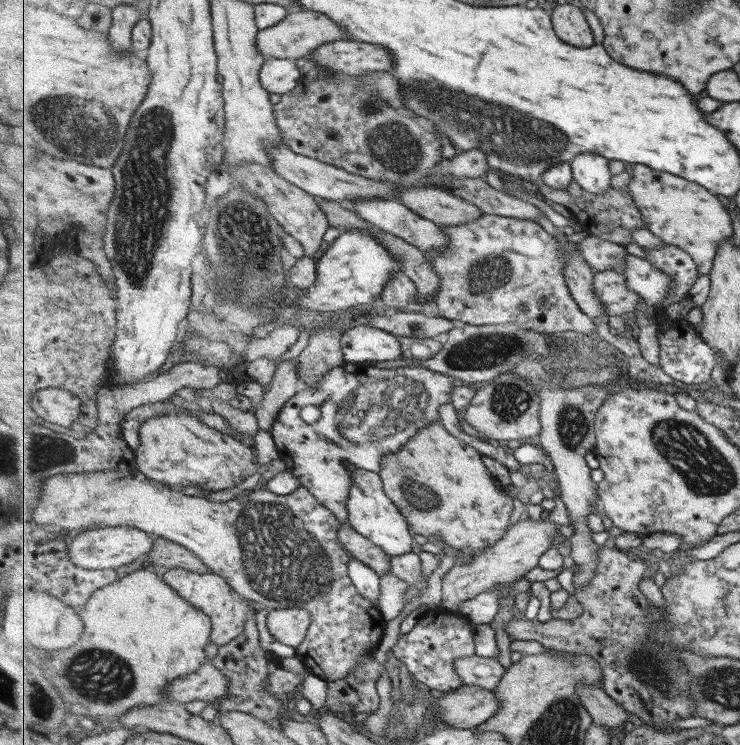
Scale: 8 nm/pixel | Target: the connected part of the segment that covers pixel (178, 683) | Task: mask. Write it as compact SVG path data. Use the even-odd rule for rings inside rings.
M208 660L197 672L187 674L172 682L167 690L169 700L182 704L203 700L216 702L220 696L227 694L229 679Z

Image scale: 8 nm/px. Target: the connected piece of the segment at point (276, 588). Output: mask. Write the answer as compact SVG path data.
M139 468L134 471L118 471L118 470L105 470L105 471L91 471L88 473L73 473L73 474L58 474L49 478L46 478L40 484L41 498L39 502L32 506L30 514L19 514L16 519L30 519L33 525L41 533L46 526L60 526L64 531L68 530L91 530L97 528L107 527L135 527L153 536L165 537L169 540L175 541L177 544L186 546L189 550L192 550L199 558L203 559L203 562L214 572L215 574L225 576L227 582L232 586L239 595L251 602L256 607L265 607L269 610L284 609L285 607L303 607L309 609L312 614L312 626L308 630L307 640L296 651L297 656L303 666L311 673L320 676L326 681L336 681L344 679L347 675L351 674L358 666L361 656L365 653L372 653L383 634L385 634L385 628L387 628L387 621L384 615L381 614L380 609L374 604L372 600L365 598L360 593L355 583L350 577L349 570L349 554L341 548L342 544L339 544L338 530L342 525L342 522L337 518L336 514L333 514L332 510L329 510L321 501L317 500L316 496L311 494L311 491L307 487L301 486L301 488L295 490L295 492L287 495L277 495L270 492L268 489L256 489L253 490L247 497L237 498L229 500L228 502L213 502L213 500L207 500L207 498L200 498L198 495L187 496L187 494L181 494L177 488L171 488L166 486L162 482L150 479Z

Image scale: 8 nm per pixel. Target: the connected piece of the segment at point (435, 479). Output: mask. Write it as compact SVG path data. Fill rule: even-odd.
M439 418L417 432L397 454L383 455L379 473L384 479L385 493L406 516L413 533L425 537L437 535L445 541L450 552L473 549L475 556L493 547L505 536L515 508L513 496L505 494L505 487L489 472L482 455L477 448L451 434Z

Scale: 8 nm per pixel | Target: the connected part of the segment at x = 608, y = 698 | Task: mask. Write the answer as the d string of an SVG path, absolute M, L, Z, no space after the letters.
M581 683L577 688L577 695L581 697L583 707L592 715L595 726L612 729L629 720L630 712L601 686L587 686Z

